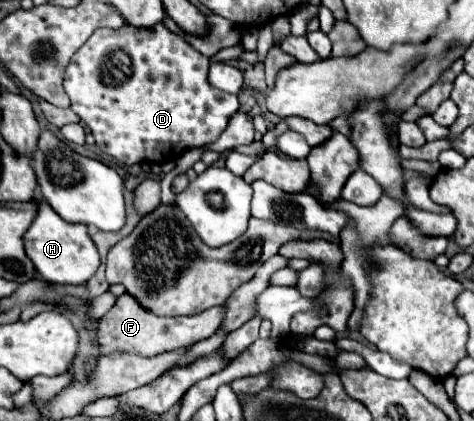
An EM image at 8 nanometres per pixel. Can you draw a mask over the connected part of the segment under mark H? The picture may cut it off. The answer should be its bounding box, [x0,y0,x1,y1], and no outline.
[22,199,100,285]

